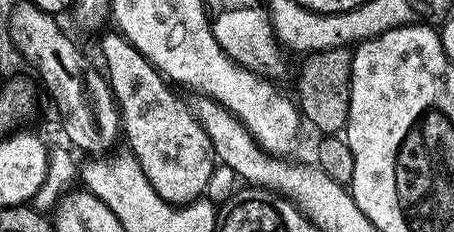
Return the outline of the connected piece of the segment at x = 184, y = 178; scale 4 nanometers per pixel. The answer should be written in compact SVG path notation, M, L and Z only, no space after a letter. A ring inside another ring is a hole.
M111 30L103 32L105 35L100 39L100 55L104 58L103 70L112 89L119 120L122 122L123 138L124 135L128 138L127 150L138 161L142 173L146 173L146 181L154 185L156 192L166 202L183 205L201 198L207 189L207 181L218 164L214 149L210 145L210 137L206 137L206 129L202 129L191 106L175 95L177 92L170 86L169 80L152 66L152 62L142 57L142 53L138 53L138 49L134 49L134 45L130 45L130 41L125 39L119 30Z

